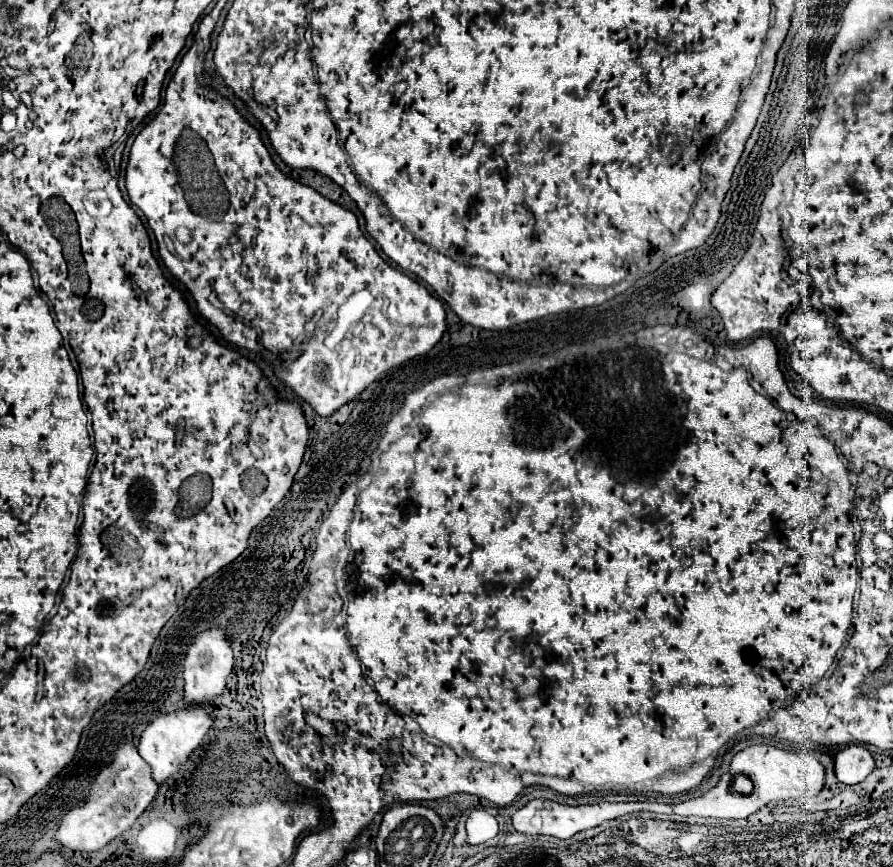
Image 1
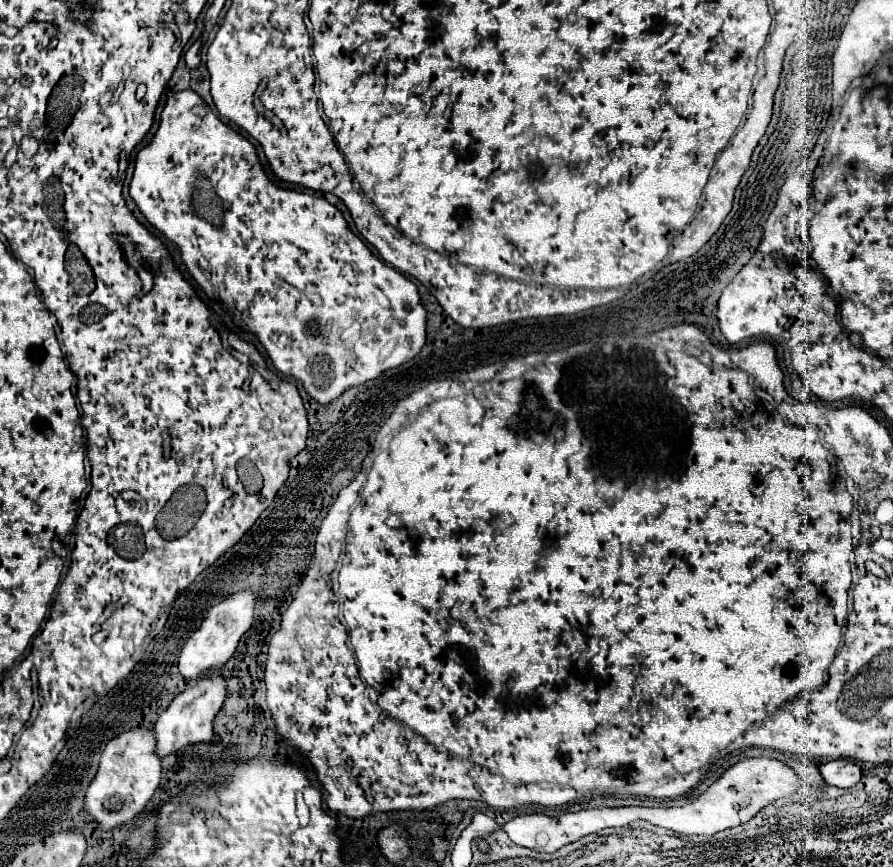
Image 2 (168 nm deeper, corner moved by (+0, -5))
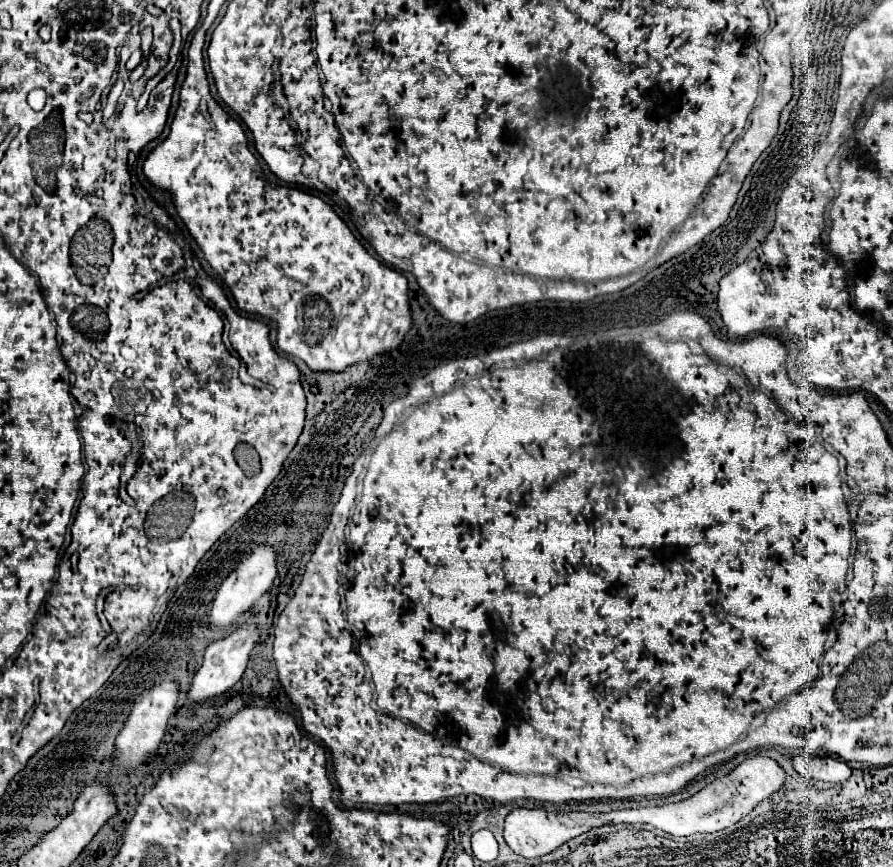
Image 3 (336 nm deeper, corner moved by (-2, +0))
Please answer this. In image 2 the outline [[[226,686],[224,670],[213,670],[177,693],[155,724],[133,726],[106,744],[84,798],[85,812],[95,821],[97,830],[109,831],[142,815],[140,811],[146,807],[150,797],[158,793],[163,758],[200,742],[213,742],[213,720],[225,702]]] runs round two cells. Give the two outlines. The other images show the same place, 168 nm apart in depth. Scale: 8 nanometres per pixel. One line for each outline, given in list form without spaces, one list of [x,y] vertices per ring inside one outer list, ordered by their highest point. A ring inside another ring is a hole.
[[[213,670],[205,677],[190,683],[181,693],[177,693],[170,706],[159,715],[152,725],[157,739],[156,751],[160,758],[166,758],[185,747],[197,746],[200,742],[213,742],[213,720],[222,708],[227,696],[224,670]]]
[[[133,726],[113,737],[98,758],[99,766],[86,790],[84,809],[95,821],[96,829],[109,831],[113,827],[140,817],[152,795],[158,793],[161,781],[161,762],[156,751],[157,739],[152,726]]]

